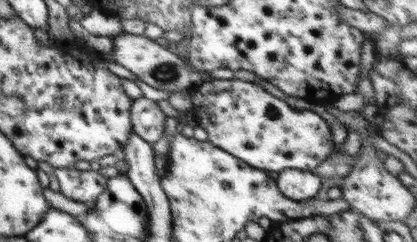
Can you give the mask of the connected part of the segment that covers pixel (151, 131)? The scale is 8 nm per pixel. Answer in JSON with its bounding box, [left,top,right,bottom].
[130,96,167,144]

